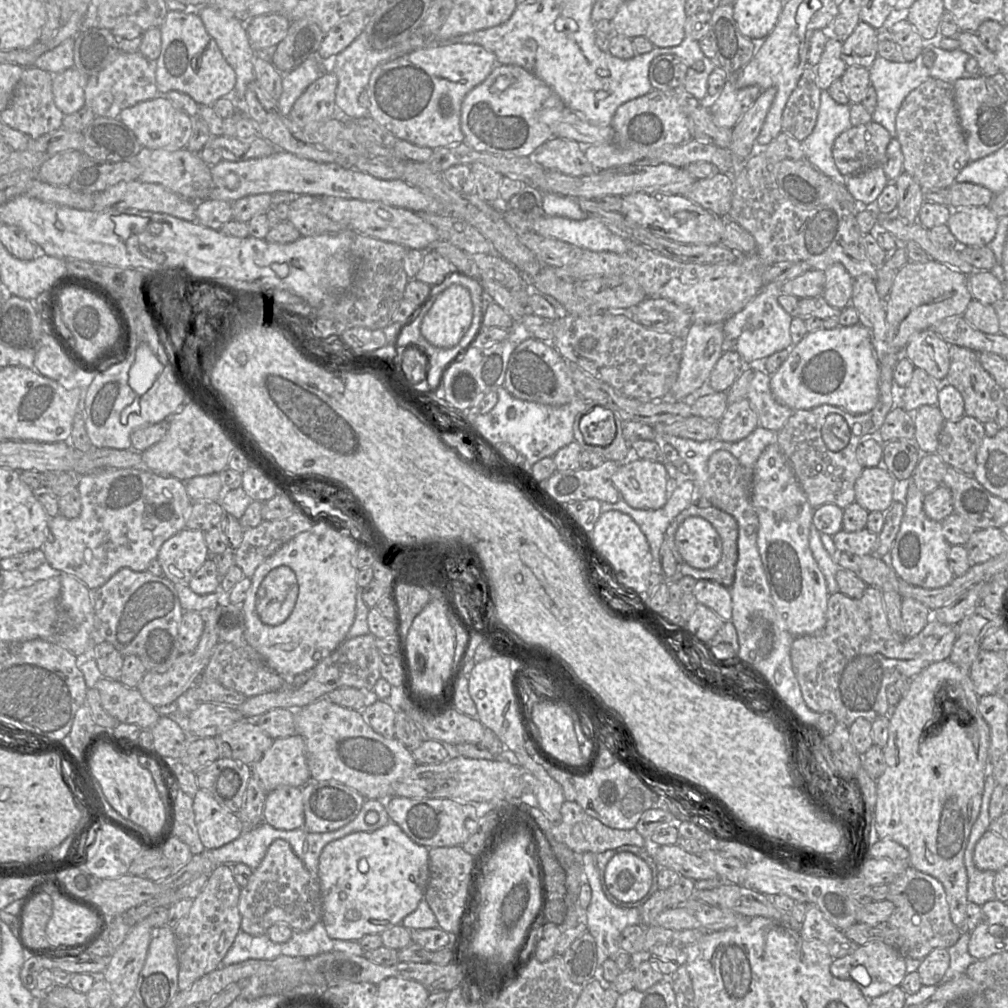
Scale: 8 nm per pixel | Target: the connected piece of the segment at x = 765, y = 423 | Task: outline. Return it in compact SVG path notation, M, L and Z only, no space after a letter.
M762 367L753 368L754 374L746 398L758 416L759 425L778 432L794 411L774 398L770 388L771 375Z

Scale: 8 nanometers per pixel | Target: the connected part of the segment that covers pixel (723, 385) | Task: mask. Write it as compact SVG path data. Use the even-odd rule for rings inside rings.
M734 351L723 352L708 379L708 385L716 392L726 392L744 370L746 364Z

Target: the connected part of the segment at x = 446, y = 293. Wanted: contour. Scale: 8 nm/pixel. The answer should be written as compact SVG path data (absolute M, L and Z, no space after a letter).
M453 284L440 292L420 325L421 335L433 346L456 346L469 329L473 319L470 292Z

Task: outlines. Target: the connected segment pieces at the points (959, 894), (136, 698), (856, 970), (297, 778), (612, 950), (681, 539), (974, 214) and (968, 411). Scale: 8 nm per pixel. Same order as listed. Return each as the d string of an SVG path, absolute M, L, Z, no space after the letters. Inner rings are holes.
M949 659L934 662L924 668L920 673L911 679L909 691L903 695L890 719L887 744L882 748L886 763L884 773L877 779L877 801L874 808L874 825L878 839L892 839L904 846L909 852L909 863L913 868L929 874L938 879L944 887L947 902L950 909L950 916L955 926L962 932L967 931L966 907L968 904L968 877L964 863L964 855L968 845L970 833L976 822L982 805L985 778L990 771L989 746L990 728L979 711L980 697L975 691L973 681L969 676L969 670L962 669ZM939 695L944 697L944 707L939 706Z
M101 677L95 688L98 690L103 709L118 723L136 724L142 729L151 729L160 718L156 708L148 703L137 688L128 688L119 680Z
M872 941L859 946L853 953L835 959L830 966L831 974L842 980L856 981L856 986L870 1001L895 987L899 987L907 975L906 957L891 944Z
M298 733L274 739L251 769L266 793L279 786L302 788L311 781L305 740Z
M585 852L580 855L580 861L585 875L585 882L590 885L592 891L590 904L585 910L585 924L587 930L594 937L596 942L596 977L601 979L601 970L604 961L608 958L614 958L614 956L620 951L619 937L623 929L630 925L640 924L640 908L621 908L607 899L602 890L599 879L599 871L596 865L596 854Z
M702 517L686 518L676 531L675 544L684 562L698 570L714 567L722 556L720 535Z
M989 206L951 208L946 223L959 246L987 246L995 237L998 217Z
M949 345L949 358L950 366L945 383L960 392L964 401L965 415L974 417L982 424L995 421L999 407L1004 404L1006 391L982 367L977 352L957 345Z

